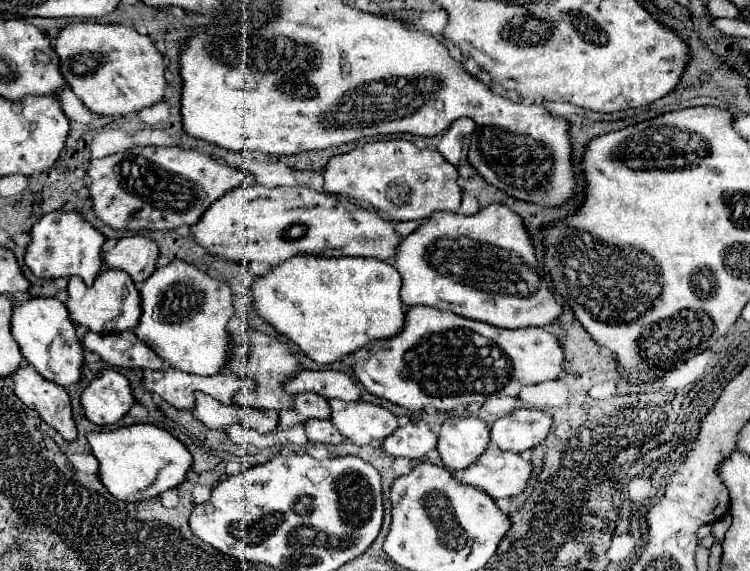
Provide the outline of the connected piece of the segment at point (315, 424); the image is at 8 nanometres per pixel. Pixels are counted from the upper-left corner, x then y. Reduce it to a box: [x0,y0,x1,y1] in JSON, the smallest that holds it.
[304,419,344,445]

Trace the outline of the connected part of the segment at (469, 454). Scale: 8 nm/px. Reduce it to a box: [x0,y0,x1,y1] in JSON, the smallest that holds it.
[438,417,490,471]

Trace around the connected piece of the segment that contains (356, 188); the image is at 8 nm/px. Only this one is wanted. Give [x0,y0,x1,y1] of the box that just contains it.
[324,139,462,221]

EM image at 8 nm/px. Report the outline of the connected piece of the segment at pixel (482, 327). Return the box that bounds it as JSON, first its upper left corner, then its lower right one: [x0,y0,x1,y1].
[354,307,564,411]

